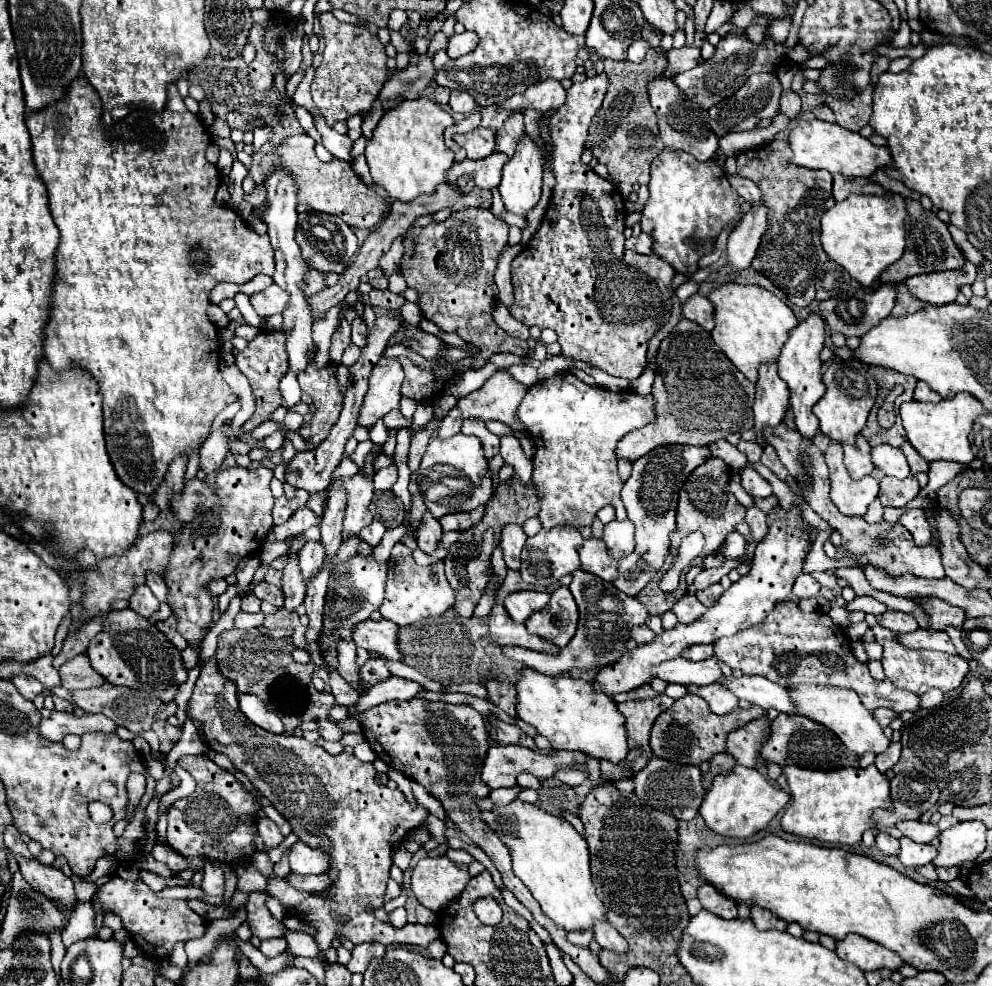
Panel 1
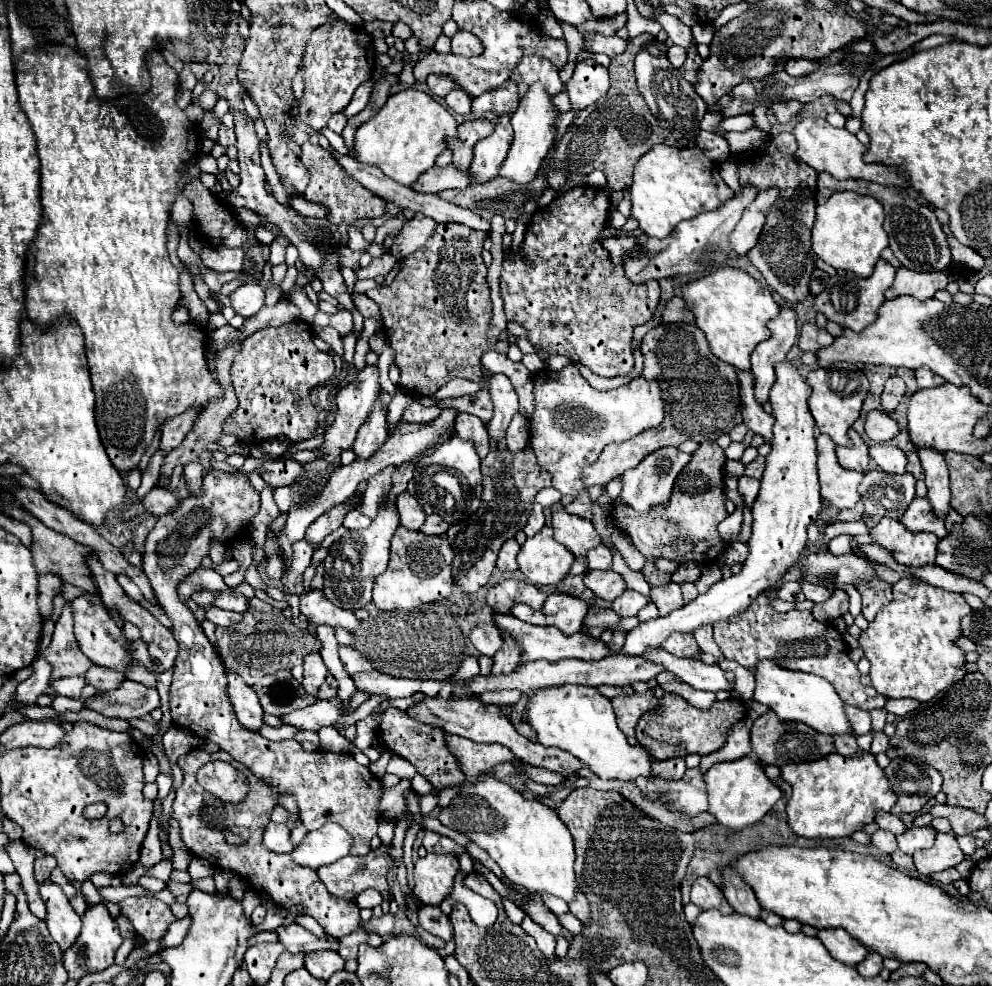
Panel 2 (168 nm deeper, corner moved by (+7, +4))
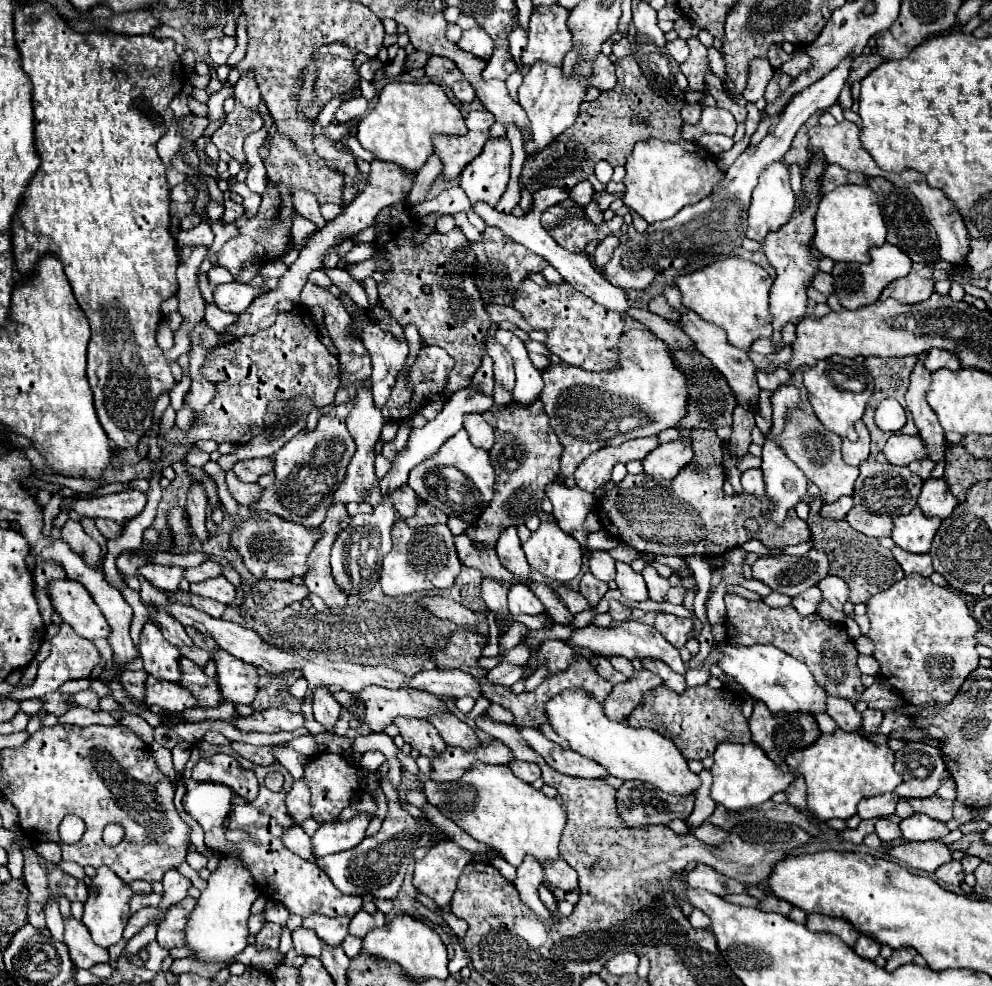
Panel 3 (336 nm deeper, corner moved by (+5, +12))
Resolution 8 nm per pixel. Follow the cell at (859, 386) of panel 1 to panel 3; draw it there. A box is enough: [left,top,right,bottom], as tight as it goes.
[804,356,872,442]

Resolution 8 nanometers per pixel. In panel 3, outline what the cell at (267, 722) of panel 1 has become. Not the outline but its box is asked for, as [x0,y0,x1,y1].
[212,650,260,704]

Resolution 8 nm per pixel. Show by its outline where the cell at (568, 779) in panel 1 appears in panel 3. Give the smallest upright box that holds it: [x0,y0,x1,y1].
[510,760,540,784]

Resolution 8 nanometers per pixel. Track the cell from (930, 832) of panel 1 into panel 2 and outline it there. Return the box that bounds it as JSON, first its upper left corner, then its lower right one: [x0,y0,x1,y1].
[876,812,908,834]

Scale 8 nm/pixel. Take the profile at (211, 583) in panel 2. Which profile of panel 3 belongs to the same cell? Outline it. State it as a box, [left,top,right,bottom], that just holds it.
[136,564,184,590]

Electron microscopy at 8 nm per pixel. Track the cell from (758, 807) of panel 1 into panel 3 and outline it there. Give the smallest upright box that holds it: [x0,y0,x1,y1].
[712,742,796,812]

